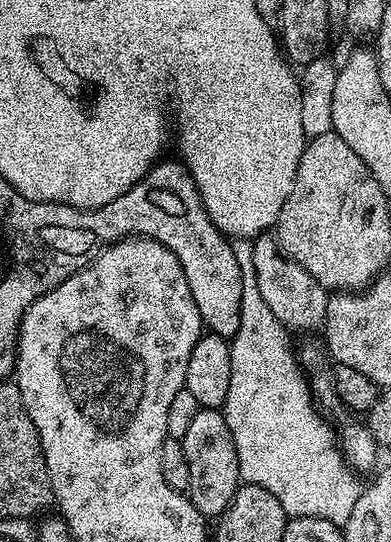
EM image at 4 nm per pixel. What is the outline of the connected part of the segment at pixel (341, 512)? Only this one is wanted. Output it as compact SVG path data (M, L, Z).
M242 264L241 326L237 326L237 334L229 340L229 394L225 394L221 409L229 426L229 434L233 434L233 442L237 446L239 479L242 483L256 484L269 490L269 494L273 494L273 498L281 502L288 517L325 518L342 526L346 524L349 514L353 514L353 506L357 506L361 484L355 481L356 473L348 469L347 461L337 443L336 429L334 432L319 417L321 412L313 403L311 385L299 363L296 349L293 344L291 348L287 336L289 337L289 329L277 322L273 310L269 310L269 305L257 287L257 278L249 278L249 268Z

